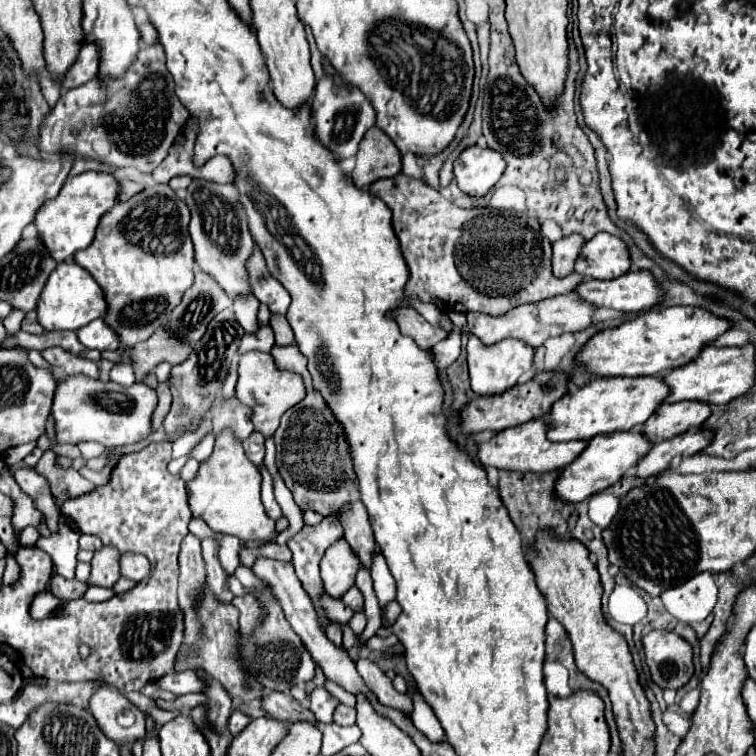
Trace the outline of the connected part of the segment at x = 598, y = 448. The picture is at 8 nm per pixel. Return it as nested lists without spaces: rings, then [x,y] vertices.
[[[612,432],[594,436],[586,446],[586,450],[558,474],[554,484],[554,498],[566,504],[584,502],[586,498],[616,484],[626,474],[626,470],[632,468],[650,450],[650,446],[652,444],[640,432]]]

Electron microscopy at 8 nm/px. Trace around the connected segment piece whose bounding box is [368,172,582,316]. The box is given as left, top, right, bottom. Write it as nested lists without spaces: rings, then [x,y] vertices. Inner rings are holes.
[[[402,172],[376,180],[368,186],[368,192],[384,200],[392,210],[392,228],[410,270],[402,306],[410,306],[408,298],[416,296],[420,302],[434,304],[440,312],[472,310],[502,316],[514,306],[568,294],[582,280],[578,274],[564,280],[552,276],[550,240],[538,232],[540,224],[530,214],[514,216],[492,208],[464,210],[422,180]],[[456,250],[460,250],[460,270]]]

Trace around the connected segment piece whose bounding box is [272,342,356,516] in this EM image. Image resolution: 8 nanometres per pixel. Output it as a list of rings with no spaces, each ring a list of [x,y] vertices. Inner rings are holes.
[[[292,342],[288,346],[274,346],[272,356],[282,370],[298,372],[306,382],[306,398],[292,406],[284,416],[274,434],[276,440],[276,468],[286,482],[288,490],[294,496],[294,502],[300,510],[314,510],[322,516],[336,514],[344,504],[350,502],[352,492],[356,488],[356,470],[352,462],[350,444],[346,440],[346,432],[342,424],[336,420],[334,412],[328,408],[322,394],[312,384],[310,372],[306,368],[306,358],[300,352],[298,344]]]

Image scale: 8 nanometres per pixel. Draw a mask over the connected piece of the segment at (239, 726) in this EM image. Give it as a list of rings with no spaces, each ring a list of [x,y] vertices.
[[[234,710],[232,716],[230,716],[230,732],[232,732],[232,734],[238,734],[240,730],[244,730],[244,726],[246,726],[248,722],[250,722],[250,718],[248,718],[244,712]]]

